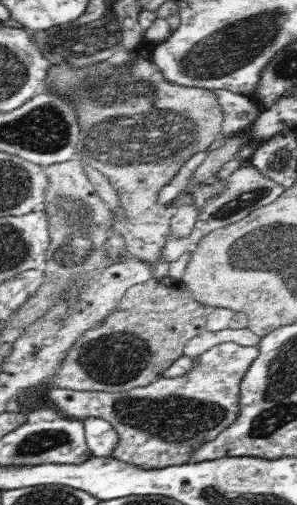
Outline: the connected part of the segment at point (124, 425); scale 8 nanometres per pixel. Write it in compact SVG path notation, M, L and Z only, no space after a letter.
M233 342L215 345L203 355L193 357L193 369L181 377L159 377L146 387L135 387L130 391L74 391L51 388L44 395L48 405L69 419L83 422L87 417L106 419L119 434L119 445L109 456L123 462L141 466L141 468L162 468L171 464L189 462L191 453L215 439L225 431L239 415L240 386L244 381L247 369L259 357L259 346L243 346Z

